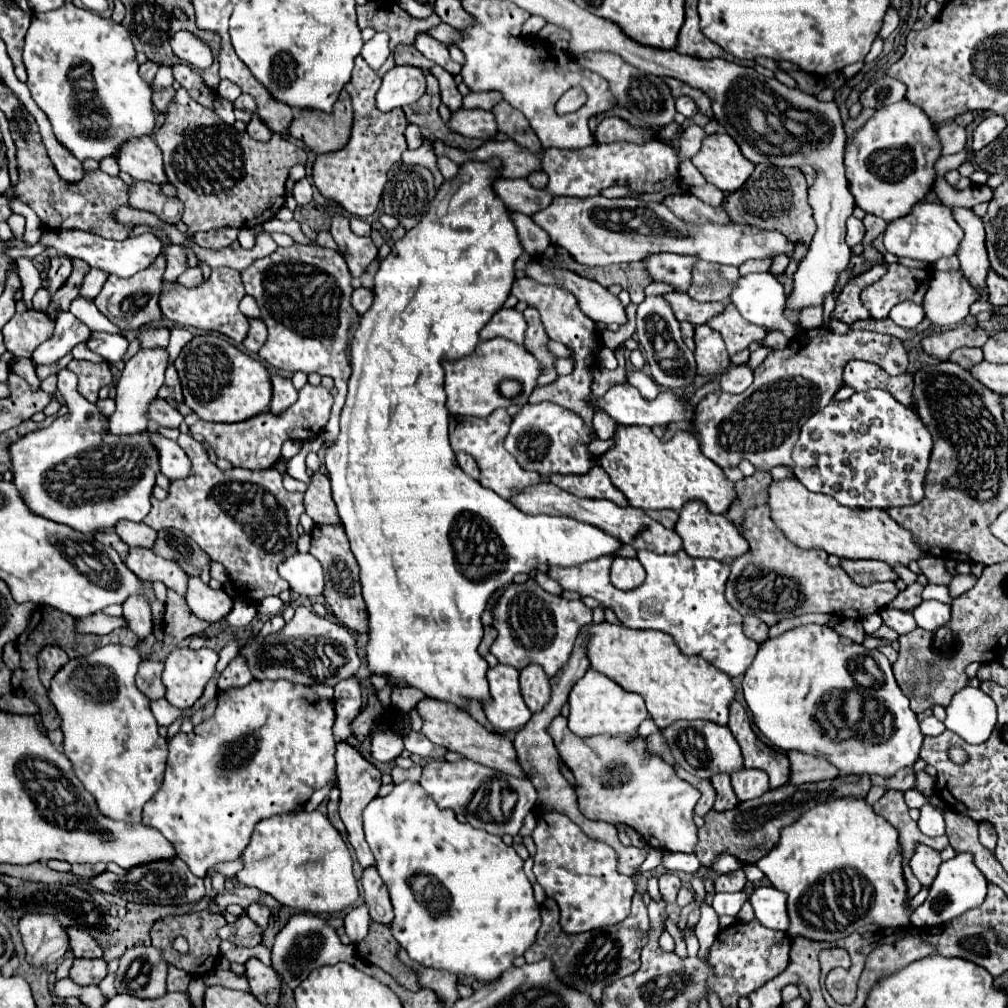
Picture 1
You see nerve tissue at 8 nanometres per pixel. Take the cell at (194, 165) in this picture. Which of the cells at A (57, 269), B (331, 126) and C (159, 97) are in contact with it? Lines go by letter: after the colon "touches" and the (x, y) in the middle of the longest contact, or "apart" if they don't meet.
A: apart
B: touches (298, 142)
C: touches (170, 100)

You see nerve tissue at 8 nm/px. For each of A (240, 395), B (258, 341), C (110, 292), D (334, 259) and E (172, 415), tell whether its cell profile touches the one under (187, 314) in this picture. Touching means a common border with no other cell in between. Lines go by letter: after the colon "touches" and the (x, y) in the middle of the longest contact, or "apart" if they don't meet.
A: touches (222, 336)
B: touches (248, 331)
C: touches (159, 304)
D: touches (242, 283)
E: apart

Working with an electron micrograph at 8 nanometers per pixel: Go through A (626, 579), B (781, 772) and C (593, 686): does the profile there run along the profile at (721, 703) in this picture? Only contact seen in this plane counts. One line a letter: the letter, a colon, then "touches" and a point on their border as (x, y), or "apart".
A: apart
B: touches (729, 712)
C: touches (623, 688)

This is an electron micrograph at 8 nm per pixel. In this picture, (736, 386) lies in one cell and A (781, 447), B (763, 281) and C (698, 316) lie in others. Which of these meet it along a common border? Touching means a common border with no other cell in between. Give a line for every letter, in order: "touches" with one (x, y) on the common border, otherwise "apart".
A: touches (741, 392)
B: apart
C: apart

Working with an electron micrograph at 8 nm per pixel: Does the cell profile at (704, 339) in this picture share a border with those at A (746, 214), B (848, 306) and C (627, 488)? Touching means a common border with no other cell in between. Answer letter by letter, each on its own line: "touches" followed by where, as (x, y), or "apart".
A: apart
B: apart
C: apart

